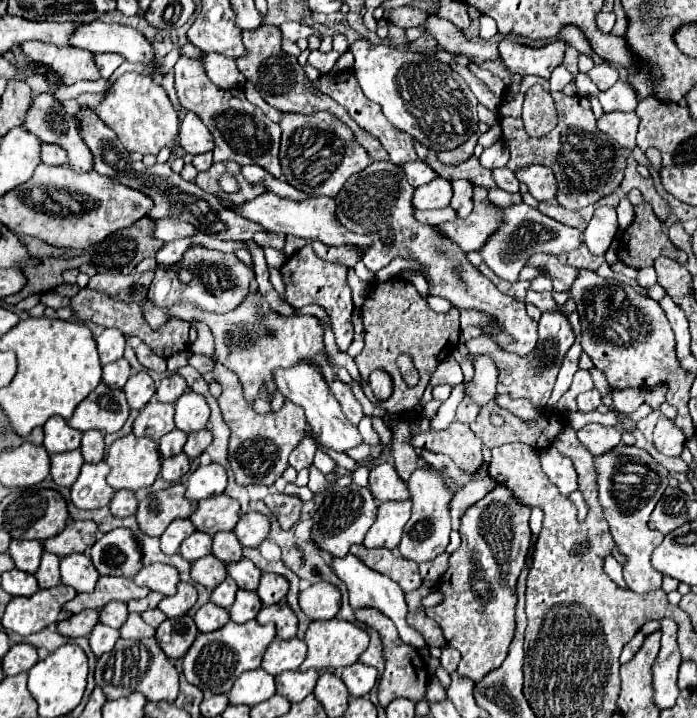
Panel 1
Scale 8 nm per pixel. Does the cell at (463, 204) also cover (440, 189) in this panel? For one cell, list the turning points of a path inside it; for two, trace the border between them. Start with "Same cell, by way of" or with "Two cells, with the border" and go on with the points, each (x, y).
Two cells, with the border (450, 181), (453, 191), (453, 197), (451, 198), (450, 205)

